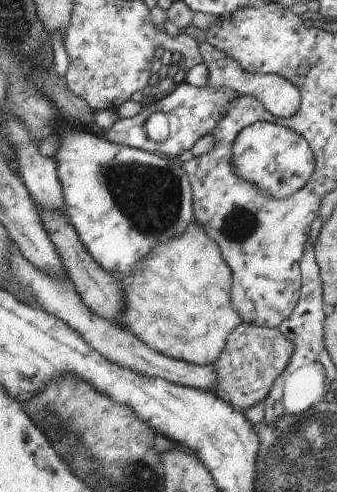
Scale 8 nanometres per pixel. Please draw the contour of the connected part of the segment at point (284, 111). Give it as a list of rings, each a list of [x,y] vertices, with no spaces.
[[[196,43],[196,49],[198,49],[198,55],[200,55],[202,65],[206,67],[206,73],[208,73],[206,87],[210,91],[214,91],[214,89],[230,89],[238,97],[250,97],[256,103],[260,103],[266,113],[270,113],[272,117],[278,117],[278,119],[286,119],[292,113],[296,113],[296,109],[300,105],[300,95],[298,95],[298,91],[288,81],[284,81],[284,79],[280,79],[276,75],[246,73],[236,63],[230,63],[228,57],[224,59],[224,53],[220,53],[218,49],[210,47],[208,43]]]

